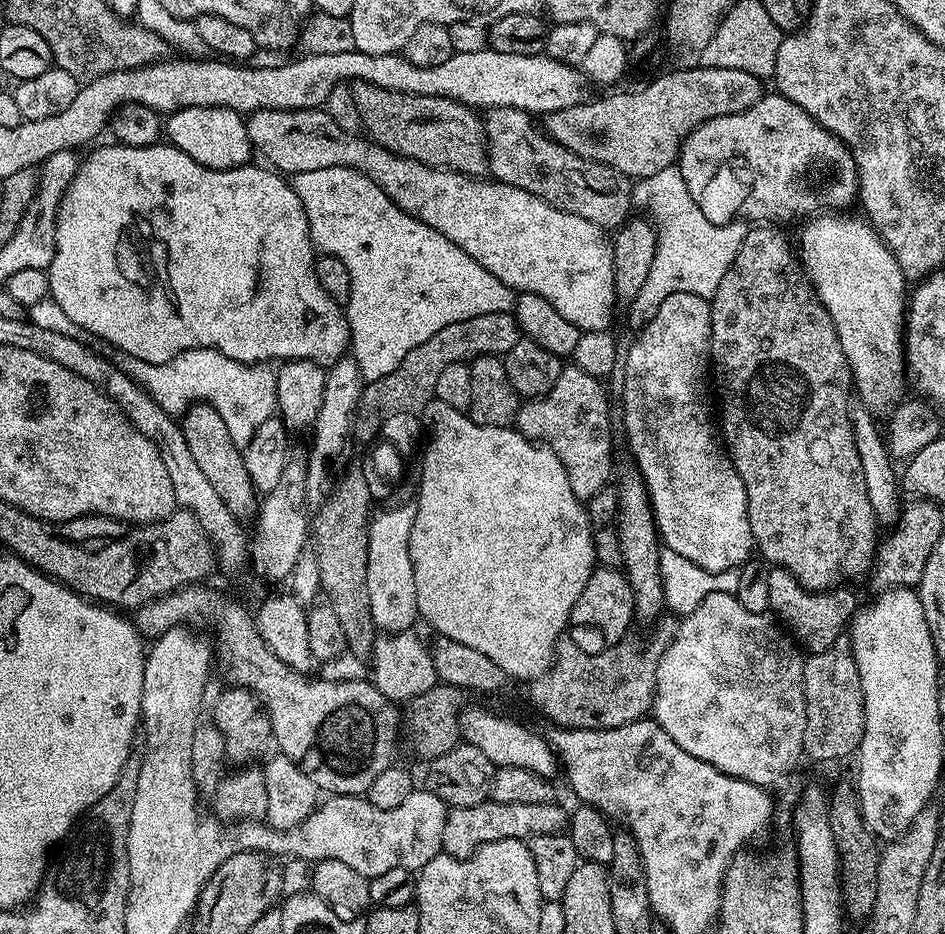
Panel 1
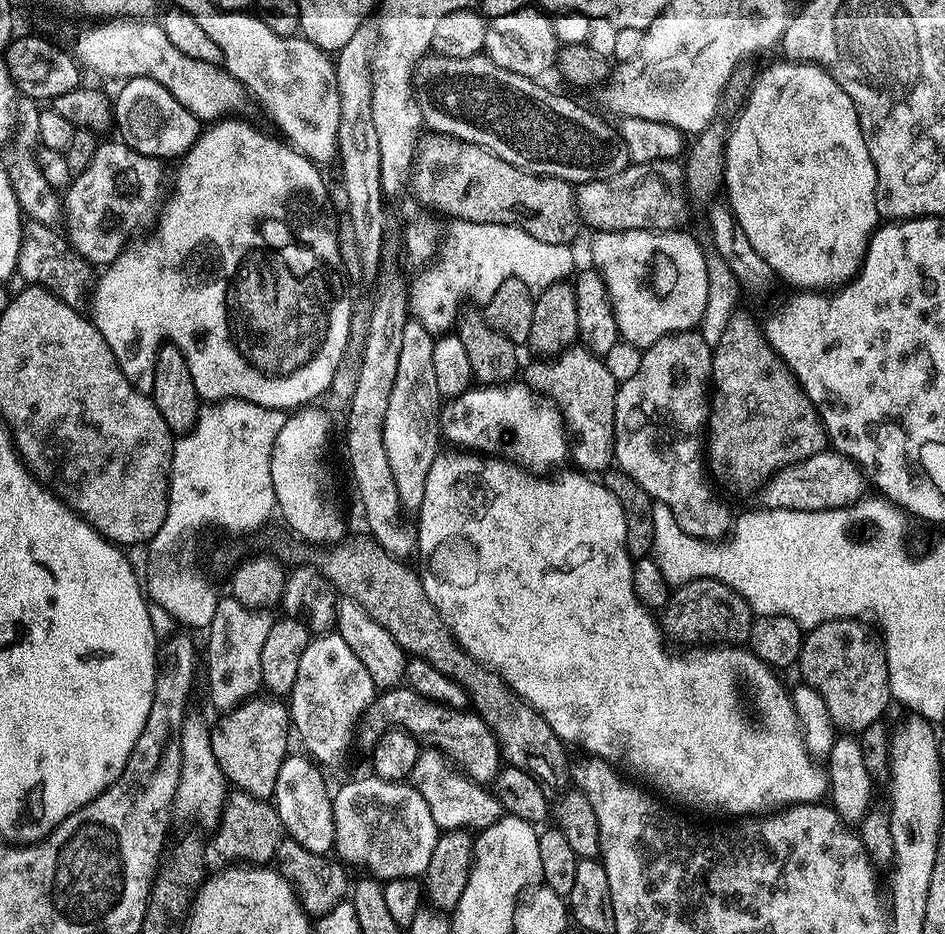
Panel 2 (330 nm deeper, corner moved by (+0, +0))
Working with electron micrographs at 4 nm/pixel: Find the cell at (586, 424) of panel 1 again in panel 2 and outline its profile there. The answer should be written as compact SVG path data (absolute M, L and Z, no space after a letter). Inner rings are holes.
M573 346L549 362L536 362L522 372L523 383L544 393L560 409L570 445L570 460L585 474L603 474L613 467L616 455L616 390L618 381L606 370L603 359L583 346Z

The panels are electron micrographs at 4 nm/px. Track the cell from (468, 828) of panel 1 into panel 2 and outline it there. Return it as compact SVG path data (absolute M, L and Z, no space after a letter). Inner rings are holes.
M424 748L418 754L418 762L414 762L410 783L418 790L418 794L422 794L422 798L426 798L430 815L444 832L489 828L505 815L504 808L493 791L475 780L468 779L434 748Z

